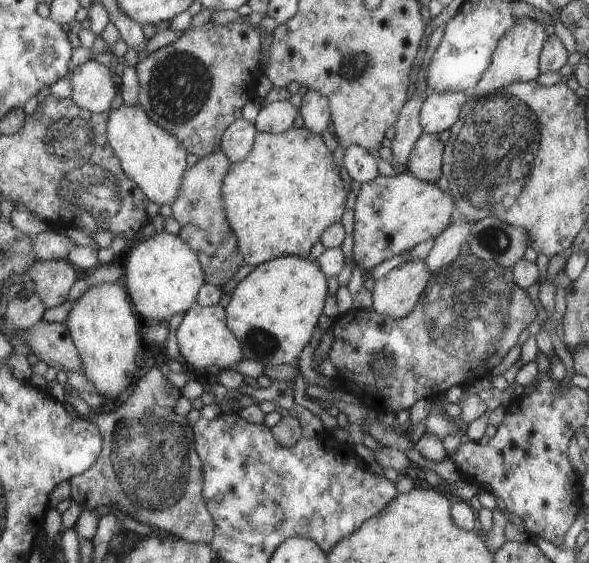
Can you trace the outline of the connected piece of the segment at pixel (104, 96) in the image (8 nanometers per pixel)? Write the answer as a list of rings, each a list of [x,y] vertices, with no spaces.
[[[89,59],[68,74],[72,86],[70,98],[77,107],[92,113],[106,113],[111,108],[117,88],[104,65]]]

